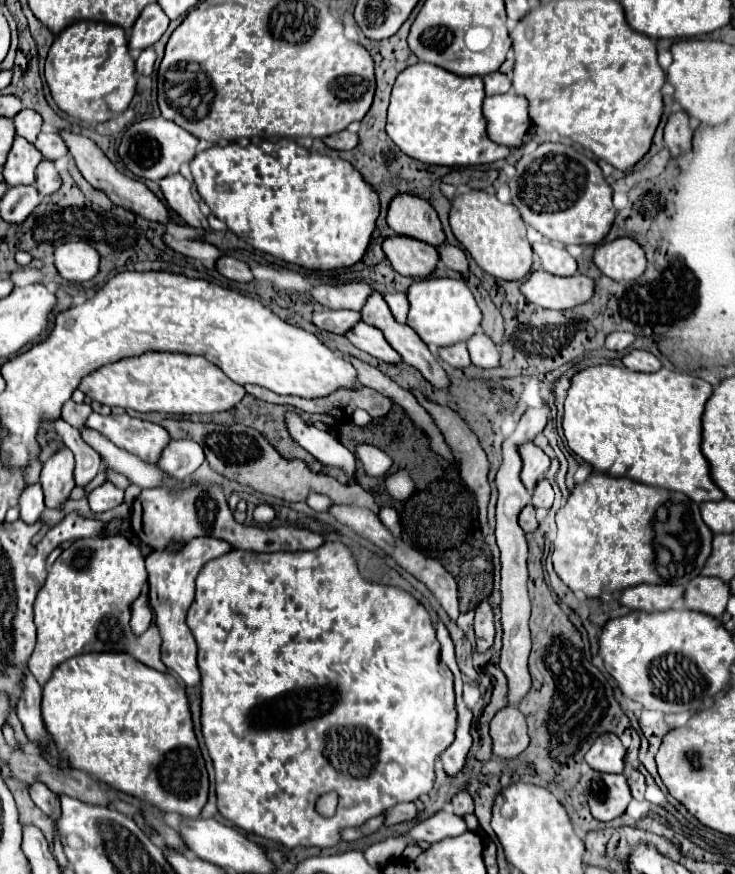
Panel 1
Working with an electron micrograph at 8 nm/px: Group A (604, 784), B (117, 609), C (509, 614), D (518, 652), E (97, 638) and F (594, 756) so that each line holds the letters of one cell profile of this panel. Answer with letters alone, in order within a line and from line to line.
A
B E
C D
F

